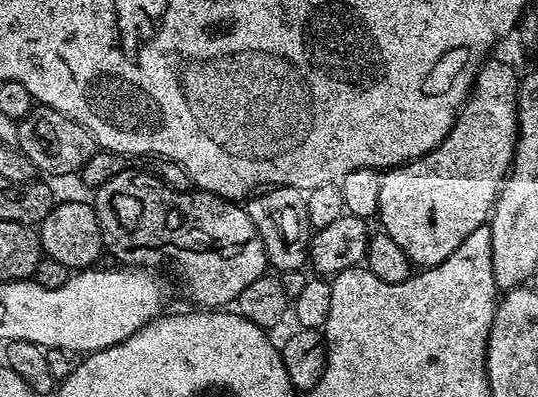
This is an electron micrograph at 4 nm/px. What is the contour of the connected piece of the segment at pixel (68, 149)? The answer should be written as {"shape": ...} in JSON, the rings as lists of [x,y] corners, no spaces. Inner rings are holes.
{"shape":[[[47,105],[34,107],[17,122],[16,127],[18,127],[17,149],[28,155],[28,159],[32,159],[34,168],[39,174],[47,173],[42,174],[47,178],[66,177],[69,173],[81,174],[84,163],[88,163],[88,159],[92,159],[92,155],[100,149],[98,140],[83,125],[68,119],[68,115],[60,115],[60,111]]]}

